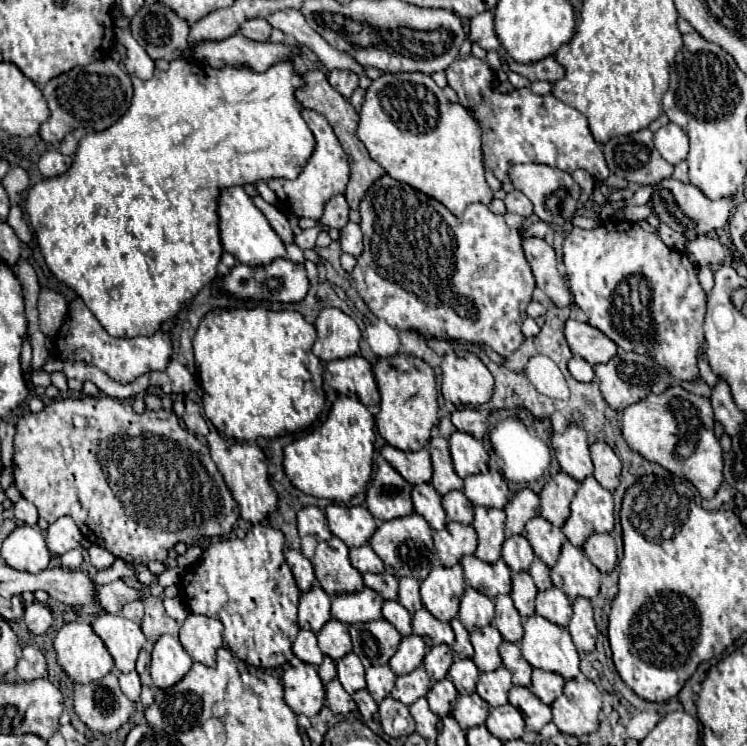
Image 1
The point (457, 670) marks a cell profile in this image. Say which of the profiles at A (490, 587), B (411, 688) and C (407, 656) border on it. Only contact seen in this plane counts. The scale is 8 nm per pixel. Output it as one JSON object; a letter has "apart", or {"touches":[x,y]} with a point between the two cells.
{"A":"apart","B":"apart","C":"apart"}

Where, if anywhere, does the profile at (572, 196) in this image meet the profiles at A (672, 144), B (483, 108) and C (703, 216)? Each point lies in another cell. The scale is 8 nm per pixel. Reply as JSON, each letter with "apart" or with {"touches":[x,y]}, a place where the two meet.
{"A":"apart","B":{"touches":[537,163]},"C":"apart"}

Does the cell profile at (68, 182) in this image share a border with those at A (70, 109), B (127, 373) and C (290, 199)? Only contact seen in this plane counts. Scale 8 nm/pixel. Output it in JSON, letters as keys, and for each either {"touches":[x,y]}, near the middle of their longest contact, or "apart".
{"A":{"touches":[122,114]},"B":{"touches":[104,327]},"C":{"touches":[308,158]}}

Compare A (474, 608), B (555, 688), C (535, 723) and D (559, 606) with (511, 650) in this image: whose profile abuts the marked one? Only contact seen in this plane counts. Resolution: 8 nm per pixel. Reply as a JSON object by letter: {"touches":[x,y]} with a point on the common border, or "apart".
{"A":"apart","B":{"touches":[531,678]},"C":{"touches":[521,686]},"D":"apart"}

